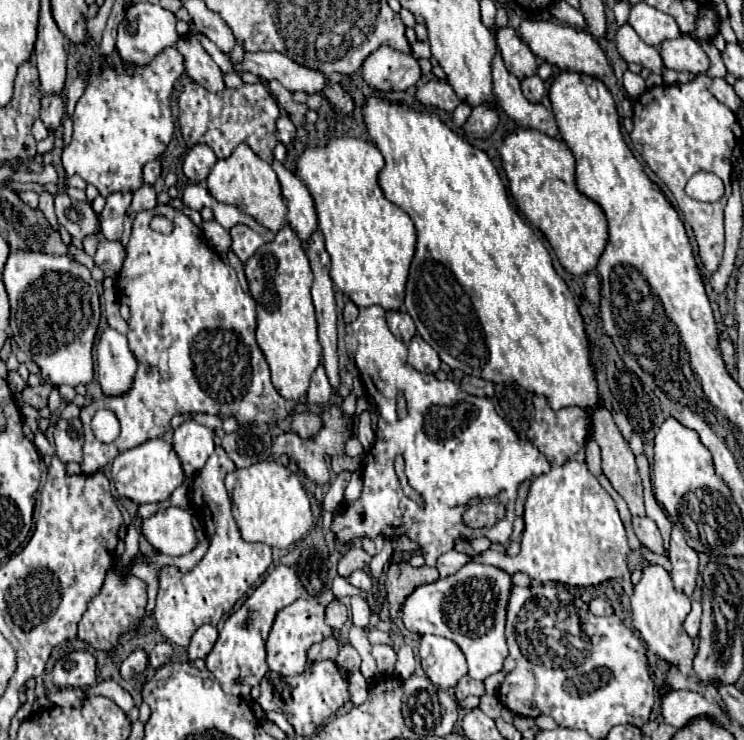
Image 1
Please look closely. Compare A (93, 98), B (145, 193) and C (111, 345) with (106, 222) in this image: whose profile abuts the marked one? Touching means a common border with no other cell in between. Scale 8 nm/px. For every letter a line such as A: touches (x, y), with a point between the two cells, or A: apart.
A: touches (119, 191)
B: touches (124, 217)
C: apart

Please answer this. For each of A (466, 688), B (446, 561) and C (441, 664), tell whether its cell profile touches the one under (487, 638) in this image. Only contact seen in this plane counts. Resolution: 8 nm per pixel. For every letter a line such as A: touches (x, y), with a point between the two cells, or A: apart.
A: touches (474, 678)
B: touches (456, 571)
C: touches (455, 643)

